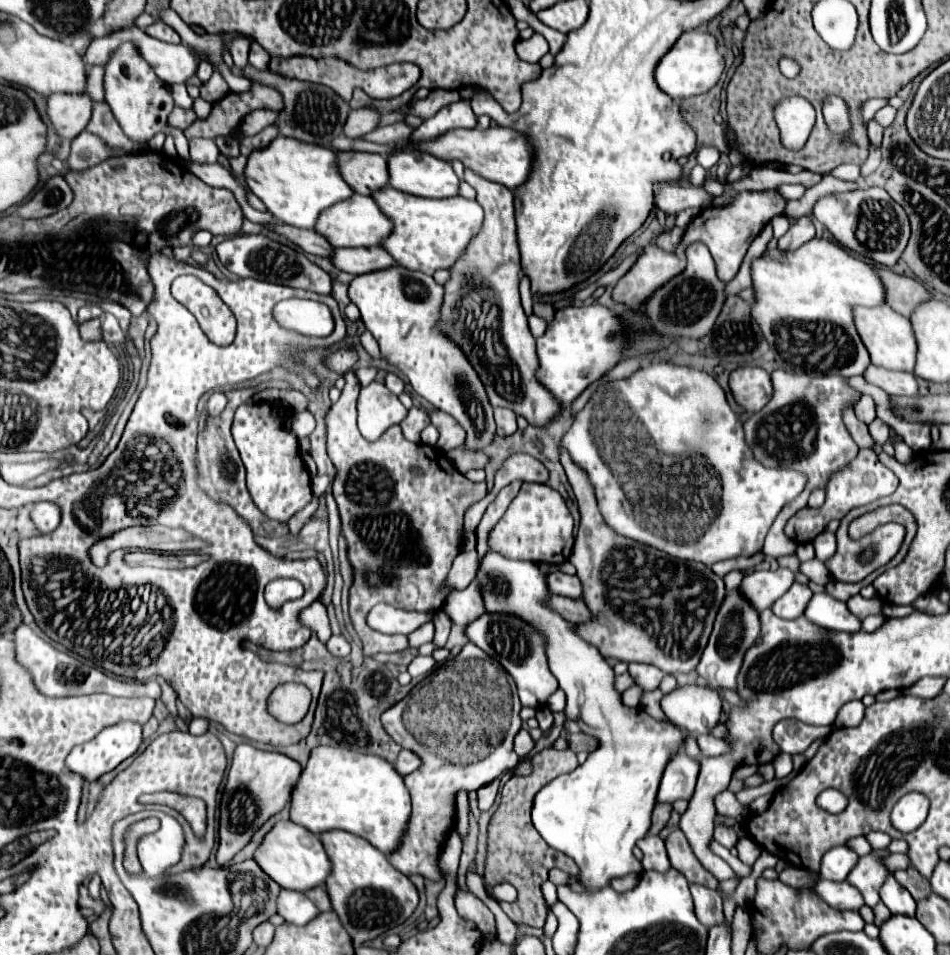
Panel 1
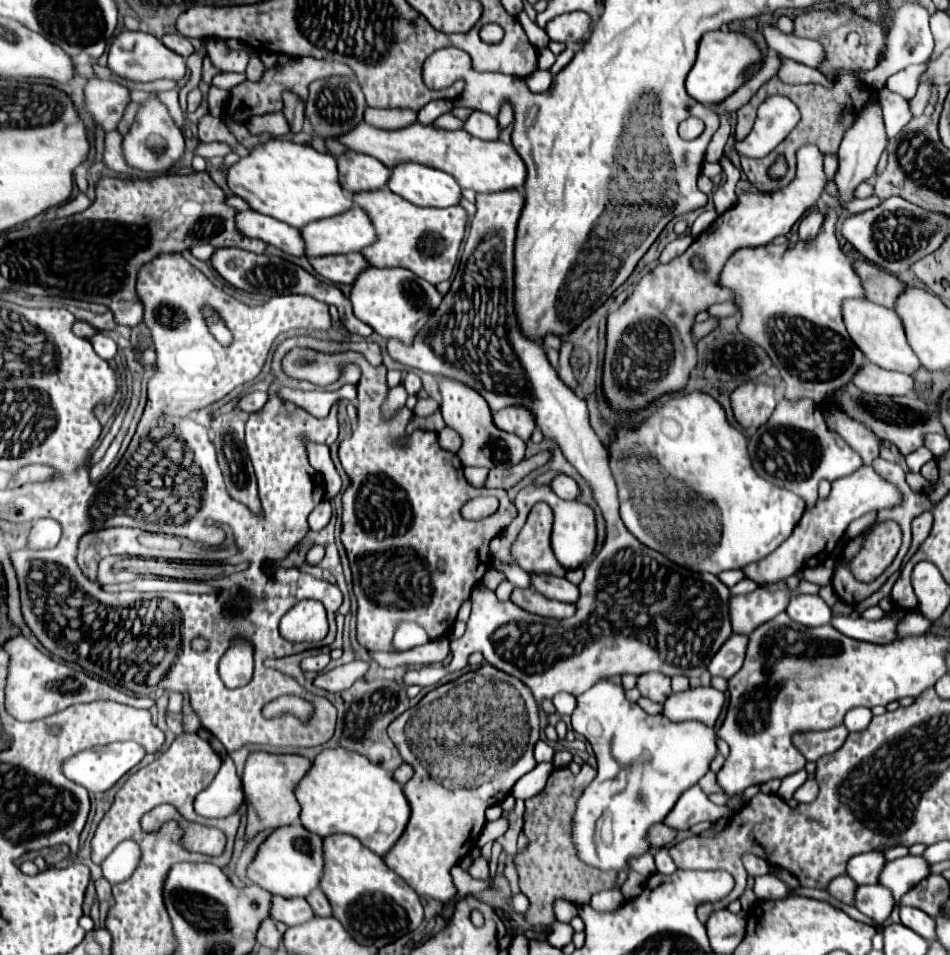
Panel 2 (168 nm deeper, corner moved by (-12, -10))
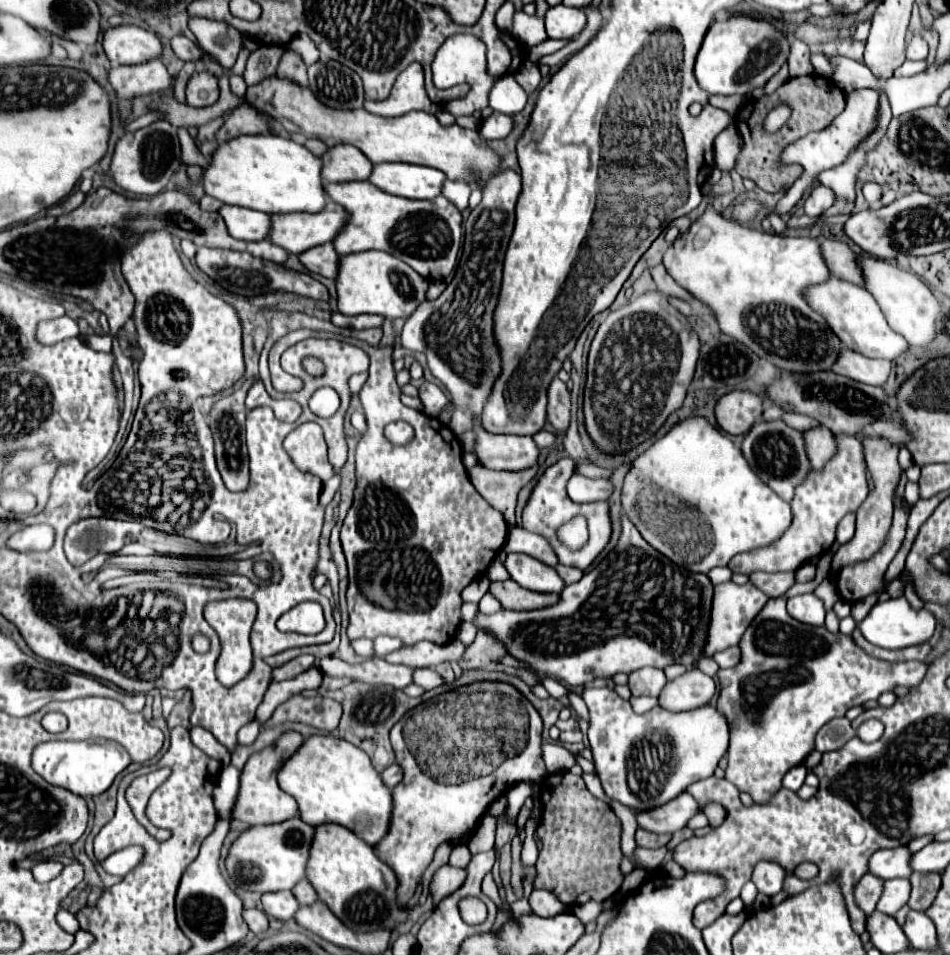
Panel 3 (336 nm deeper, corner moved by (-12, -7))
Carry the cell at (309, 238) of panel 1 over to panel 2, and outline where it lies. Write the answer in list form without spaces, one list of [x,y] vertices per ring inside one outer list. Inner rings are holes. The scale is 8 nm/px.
[[[254,210],[240,212],[238,214],[238,230],[242,230],[242,234],[248,238],[264,240],[266,244],[272,244],[286,254],[292,254],[292,256],[306,254],[304,240],[298,230],[294,230],[292,226],[286,226],[270,216],[264,216],[260,212],[254,212]]]

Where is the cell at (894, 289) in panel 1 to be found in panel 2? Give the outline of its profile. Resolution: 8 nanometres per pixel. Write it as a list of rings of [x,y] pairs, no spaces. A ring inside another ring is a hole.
[[[854,262],[854,268],[858,270],[858,276],[862,278],[866,286],[866,294],[872,302],[884,306],[884,308],[896,308],[898,296],[906,290],[906,284],[898,280],[896,276],[888,274],[886,270],[880,270],[872,262]]]

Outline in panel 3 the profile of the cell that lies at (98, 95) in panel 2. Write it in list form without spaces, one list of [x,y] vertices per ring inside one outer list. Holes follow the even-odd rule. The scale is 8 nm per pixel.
[[[150,59],[140,65],[120,65],[110,69],[110,85],[120,99],[150,95],[166,89],[172,83],[164,63],[160,59]]]

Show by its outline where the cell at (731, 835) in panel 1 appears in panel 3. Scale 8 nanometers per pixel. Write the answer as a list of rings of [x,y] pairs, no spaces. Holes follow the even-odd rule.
[[[760,861],[752,873],[752,881],[758,887],[760,893],[774,897],[776,893],[780,893],[782,889],[782,867],[778,867],[778,863],[770,863],[770,861]]]

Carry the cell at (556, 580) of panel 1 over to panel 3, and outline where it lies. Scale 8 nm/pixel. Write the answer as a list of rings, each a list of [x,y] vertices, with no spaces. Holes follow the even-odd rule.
[[[508,553],[504,567],[508,569],[510,577],[530,589],[530,591],[540,591],[540,593],[560,593],[564,589],[564,581],[556,573],[554,567],[532,559],[530,555],[522,553]]]

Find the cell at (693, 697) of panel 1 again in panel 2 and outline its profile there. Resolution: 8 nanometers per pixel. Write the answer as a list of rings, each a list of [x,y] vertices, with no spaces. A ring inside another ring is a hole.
[[[698,686],[690,688],[682,694],[672,694],[664,702],[664,716],[672,722],[686,722],[686,720],[696,720],[706,726],[714,726],[716,720],[722,714],[726,696],[718,692],[716,688],[708,686]]]

